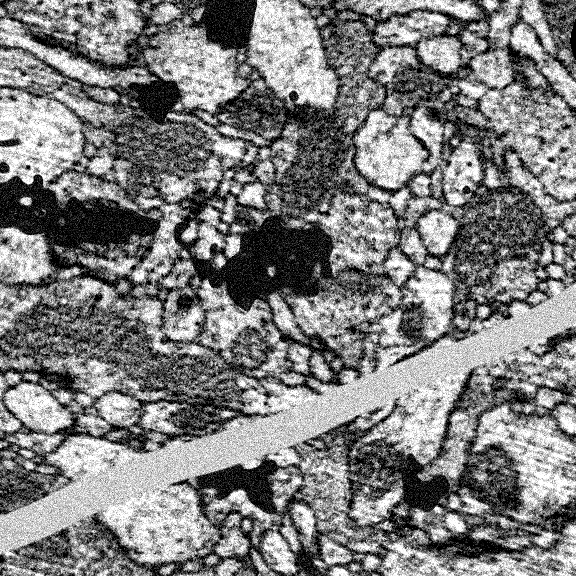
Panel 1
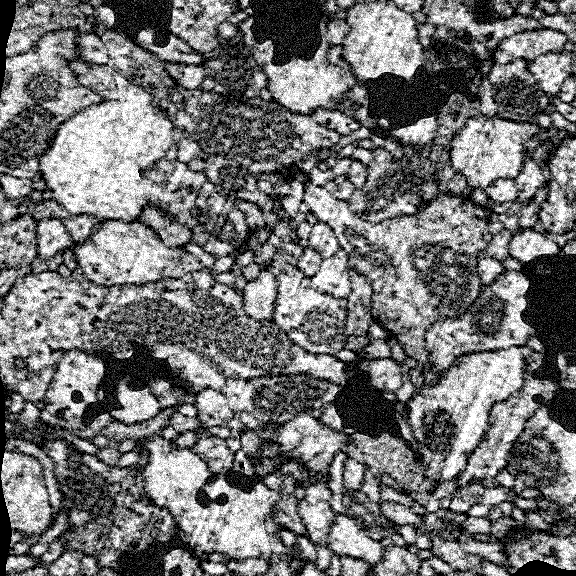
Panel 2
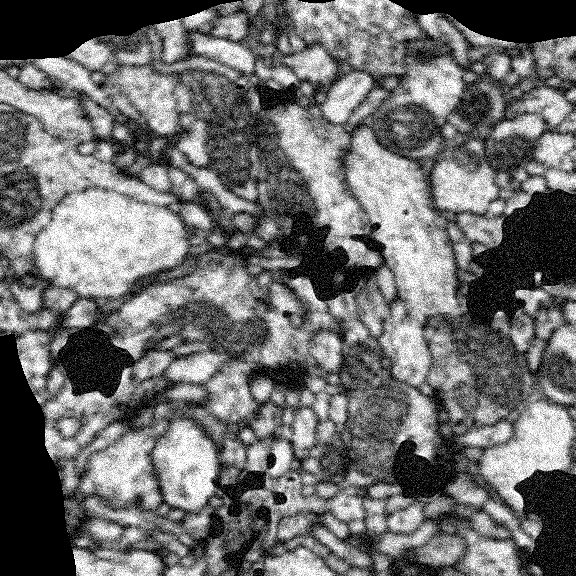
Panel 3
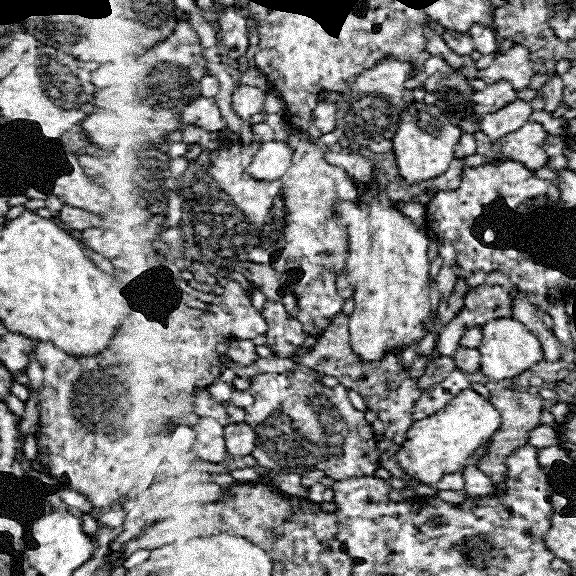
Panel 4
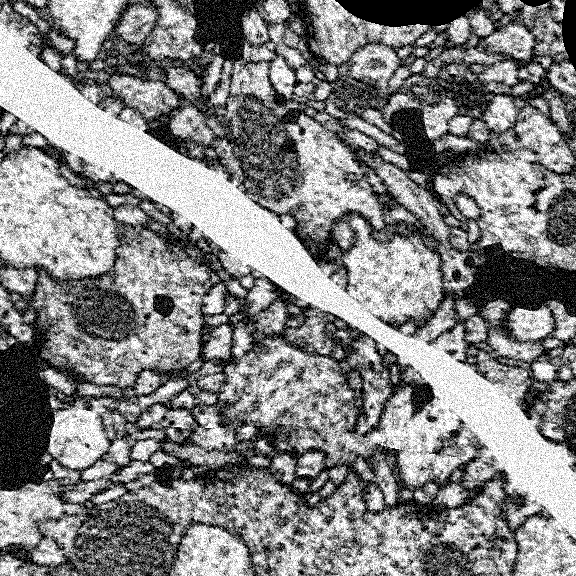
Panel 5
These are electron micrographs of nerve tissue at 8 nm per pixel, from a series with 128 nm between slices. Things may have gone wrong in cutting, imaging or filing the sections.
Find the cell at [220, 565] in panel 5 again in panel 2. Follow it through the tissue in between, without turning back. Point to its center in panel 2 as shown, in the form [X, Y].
[224, 513]

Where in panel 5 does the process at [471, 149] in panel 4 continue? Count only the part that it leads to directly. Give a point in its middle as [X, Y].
[457, 129]

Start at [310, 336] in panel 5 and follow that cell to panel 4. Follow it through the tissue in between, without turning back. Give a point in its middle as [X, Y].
[387, 390]

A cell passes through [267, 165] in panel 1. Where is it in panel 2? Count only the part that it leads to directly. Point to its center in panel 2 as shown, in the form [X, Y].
[358, 173]

